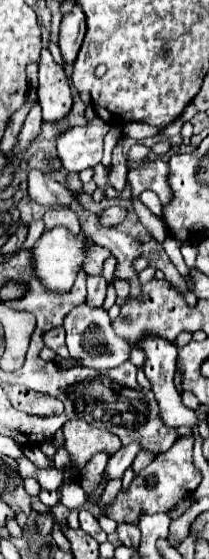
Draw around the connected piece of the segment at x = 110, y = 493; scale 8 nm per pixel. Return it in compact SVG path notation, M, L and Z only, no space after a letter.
M109 481L109 485L107 485L107 489L105 489L105 493L103 493L103 497L99 499L99 507L101 509L105 509L115 497L117 497L117 493L119 493L119 489L121 489L121 481Z

